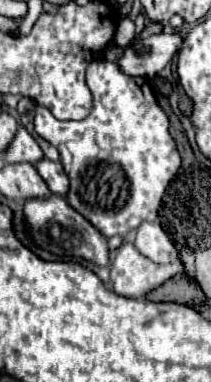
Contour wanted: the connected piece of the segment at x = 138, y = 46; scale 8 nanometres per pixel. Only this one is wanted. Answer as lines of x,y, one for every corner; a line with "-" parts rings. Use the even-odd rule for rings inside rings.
162,32
146,40
134,38
134,42
124,48
124,54
116,64
124,74
150,78
172,60
180,46
182,40
176,32

